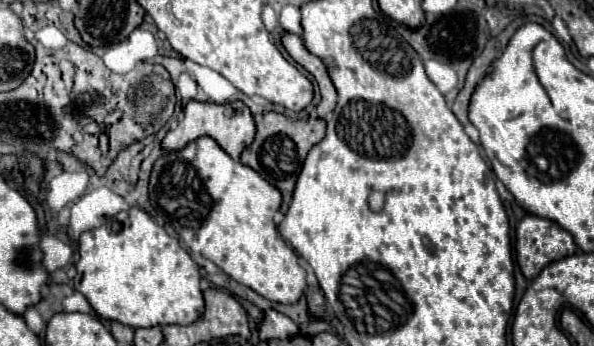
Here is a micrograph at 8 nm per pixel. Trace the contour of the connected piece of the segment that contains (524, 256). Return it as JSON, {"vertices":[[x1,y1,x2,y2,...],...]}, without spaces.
{"vertices":[[524,216,516,228,516,262,528,280,536,278,546,264,574,252,578,252,578,246,570,232,552,220]]}

